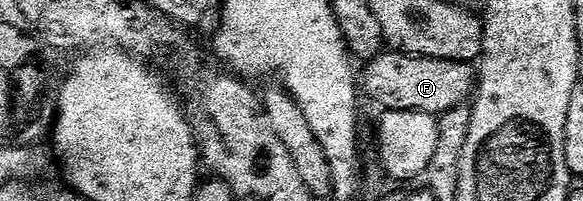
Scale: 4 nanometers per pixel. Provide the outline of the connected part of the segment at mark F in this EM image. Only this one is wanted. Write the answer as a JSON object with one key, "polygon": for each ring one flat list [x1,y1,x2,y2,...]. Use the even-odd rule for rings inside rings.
{"polygon":[[383,51,373,61,364,66,365,74,360,74,359,81,363,93,370,97,382,110,395,112,423,112,440,115,455,107,466,104,474,96,479,80,474,66,468,61,444,61,430,57,408,57,405,53]]}

